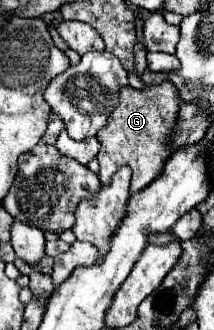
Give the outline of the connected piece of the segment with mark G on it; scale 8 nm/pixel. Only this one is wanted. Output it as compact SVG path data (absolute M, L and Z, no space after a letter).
M170 80L160 84L146 84L142 90L136 90L128 84L122 86L118 106L108 116L108 124L96 134L98 142L102 144L96 156L100 162L100 182L108 184L110 176L122 164L128 164L132 168L132 192L146 188L146 184L150 184L150 180L156 178L164 168L162 140L166 140L166 128L174 124L174 114L178 114L178 108L178 90Z

